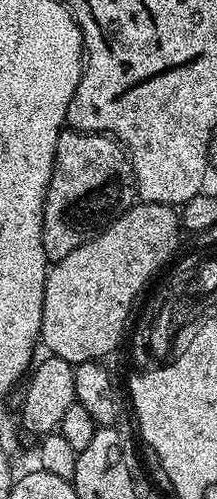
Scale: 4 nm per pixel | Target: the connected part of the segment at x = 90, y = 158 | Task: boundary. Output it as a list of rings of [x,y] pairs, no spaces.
[[[65,131],[62,132],[61,138],[57,140],[55,147],[55,159],[53,160],[53,170],[51,171],[51,179],[47,187],[47,195],[45,196],[45,210],[43,211],[43,251],[46,258],[50,262],[63,259],[67,255],[71,255],[71,251],[75,251],[75,247],[83,247],[83,243],[87,243],[91,239],[95,239],[95,235],[99,235],[107,226],[117,218],[120,213],[126,213],[128,209],[135,204],[137,197],[137,178],[133,171],[132,160],[123,148],[120,141],[114,139],[112,136],[103,133],[82,133],[80,131]]]

